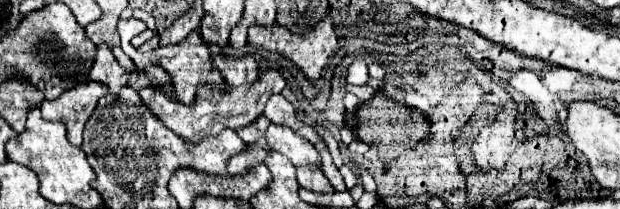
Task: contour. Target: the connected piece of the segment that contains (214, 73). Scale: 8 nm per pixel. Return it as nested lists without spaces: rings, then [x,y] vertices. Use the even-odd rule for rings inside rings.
[[[191,33],[187,39],[183,39],[183,41],[177,43],[177,45],[159,47],[157,51],[153,51],[153,57],[155,57],[155,63],[161,65],[161,67],[173,77],[177,95],[179,95],[179,99],[181,99],[185,105],[195,107],[195,97],[197,97],[197,87],[199,87],[199,85],[213,85],[215,89],[219,89],[221,95],[225,93],[225,83],[223,83],[219,71],[213,69],[213,65],[211,65],[211,51],[209,51],[209,47],[203,43],[203,39],[201,39],[199,33]]]

